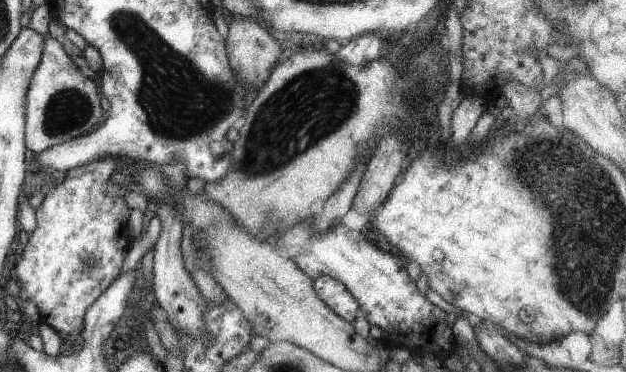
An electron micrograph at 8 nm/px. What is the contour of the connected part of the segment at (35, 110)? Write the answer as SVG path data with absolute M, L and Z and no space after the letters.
M49 35L44 36L43 55L33 74L26 95L25 109L25 145L29 151L34 151L36 154L54 145L62 144L70 139L95 131L102 124L105 117L104 99L95 87L95 82L90 78L86 78L81 69L75 66L69 55L63 50L62 43Z

